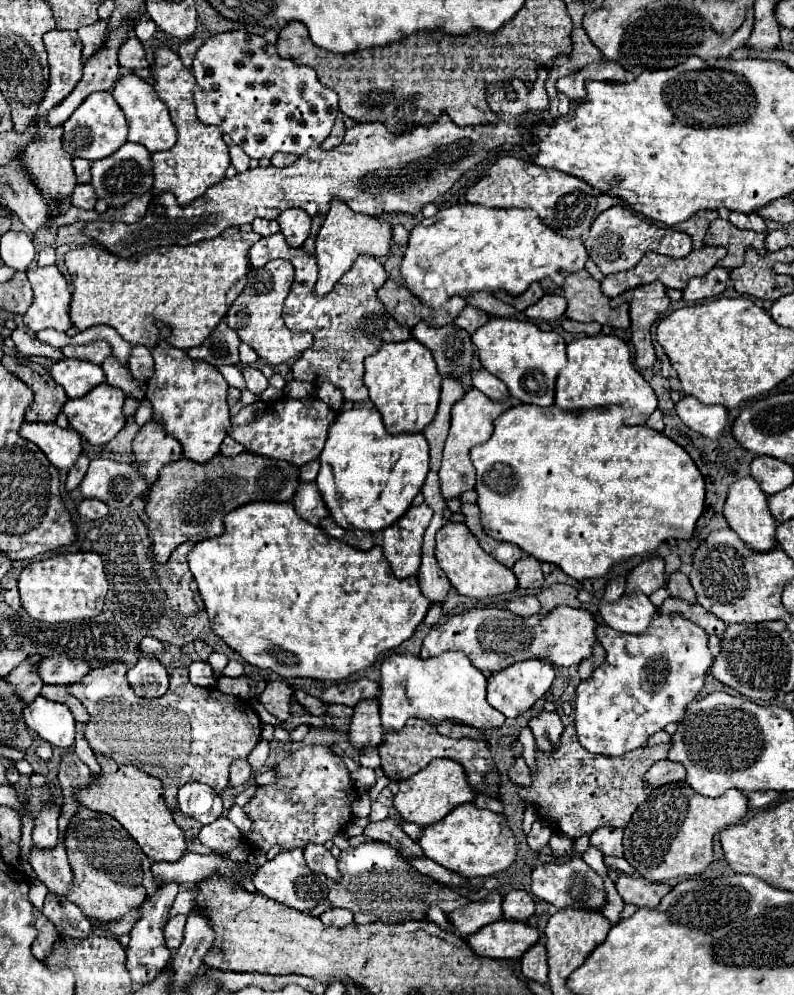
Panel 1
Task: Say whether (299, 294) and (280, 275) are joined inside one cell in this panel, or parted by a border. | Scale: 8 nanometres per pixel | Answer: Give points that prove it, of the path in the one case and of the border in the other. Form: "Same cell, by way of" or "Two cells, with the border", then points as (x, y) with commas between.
Two cells, with the border (254, 268), (260, 269), (266, 263), (276, 259), (288, 260), (294, 266), (294, 284), (284, 301), (282, 316)

